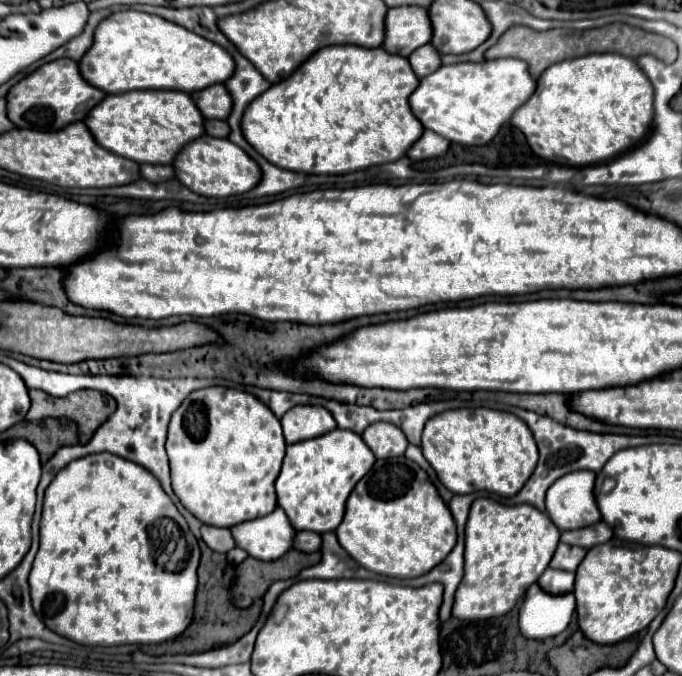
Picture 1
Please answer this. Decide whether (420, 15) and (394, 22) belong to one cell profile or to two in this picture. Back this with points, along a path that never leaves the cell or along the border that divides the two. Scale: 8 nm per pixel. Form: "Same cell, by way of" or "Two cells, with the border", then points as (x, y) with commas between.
Same cell, by way of (407, 15)

